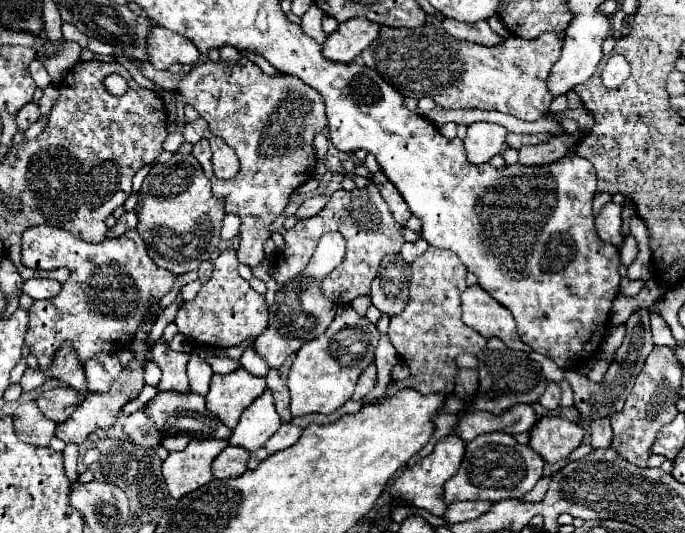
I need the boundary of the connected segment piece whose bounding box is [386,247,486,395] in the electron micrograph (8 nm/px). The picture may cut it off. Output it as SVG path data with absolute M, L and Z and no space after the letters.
M430 247L412 263L410 279L410 299L400 315L390 319L388 335L396 347L400 359L408 365L410 377L396 381L386 393L396 393L398 387L414 387L420 393L452 393L456 385L458 365L454 363L458 355L470 353L480 355L486 339L472 331L462 321L462 303L460 295L466 289L466 267L460 263L458 255L446 249Z

